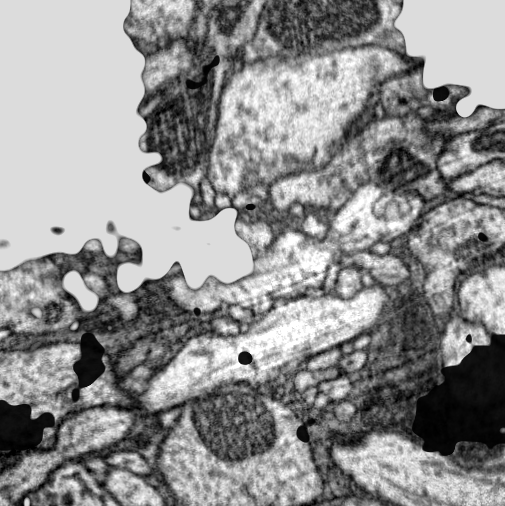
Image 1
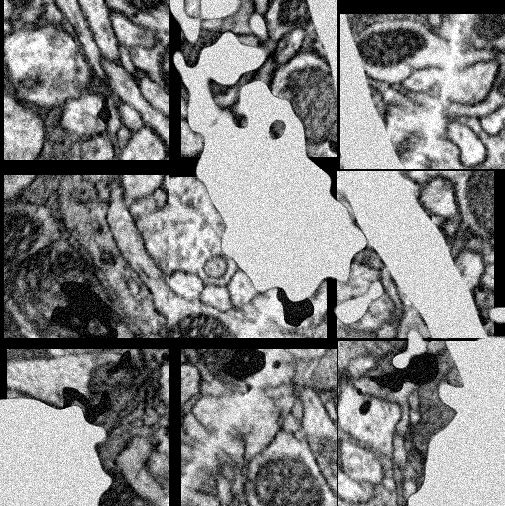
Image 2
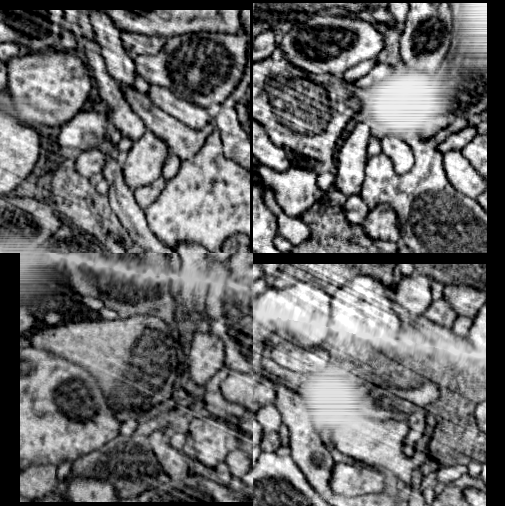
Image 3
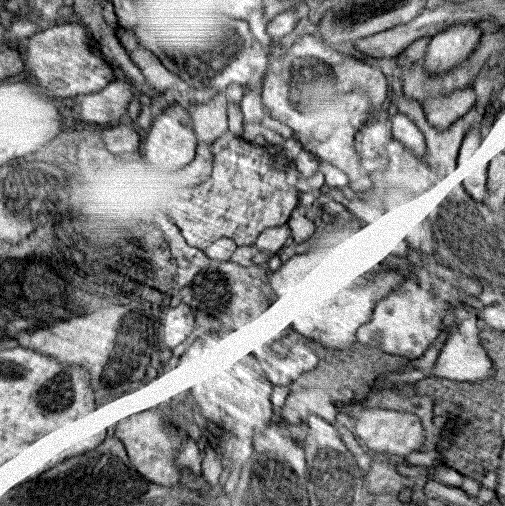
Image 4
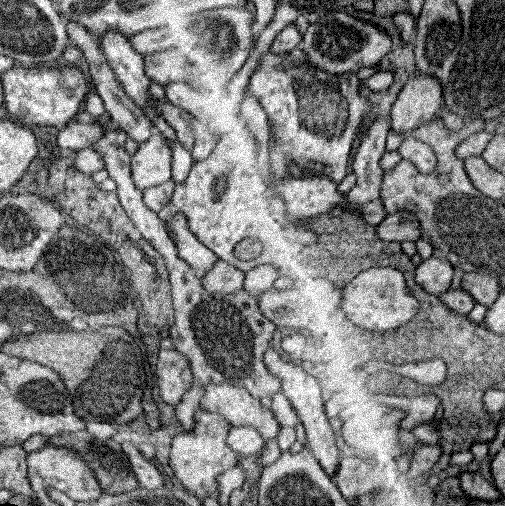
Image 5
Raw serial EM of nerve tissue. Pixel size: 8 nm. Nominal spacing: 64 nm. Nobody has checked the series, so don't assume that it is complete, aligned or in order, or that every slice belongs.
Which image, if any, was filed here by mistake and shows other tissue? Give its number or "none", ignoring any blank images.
1

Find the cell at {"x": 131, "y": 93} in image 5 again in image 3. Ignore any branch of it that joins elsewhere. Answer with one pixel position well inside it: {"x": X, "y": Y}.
{"x": 122, "y": 68}

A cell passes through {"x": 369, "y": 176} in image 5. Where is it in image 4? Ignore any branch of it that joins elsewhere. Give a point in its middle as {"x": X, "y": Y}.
{"x": 374, "y": 159}

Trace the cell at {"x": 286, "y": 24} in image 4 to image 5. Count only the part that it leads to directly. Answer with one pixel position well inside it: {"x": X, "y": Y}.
{"x": 289, "y": 39}

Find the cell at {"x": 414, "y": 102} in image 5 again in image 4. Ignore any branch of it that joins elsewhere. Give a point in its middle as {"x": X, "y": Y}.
{"x": 452, "y": 46}

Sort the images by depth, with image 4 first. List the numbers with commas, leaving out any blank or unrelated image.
4, 2, 3, 5

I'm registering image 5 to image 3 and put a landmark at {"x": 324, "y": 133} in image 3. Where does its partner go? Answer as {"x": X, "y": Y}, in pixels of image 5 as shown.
{"x": 344, "y": 139}

